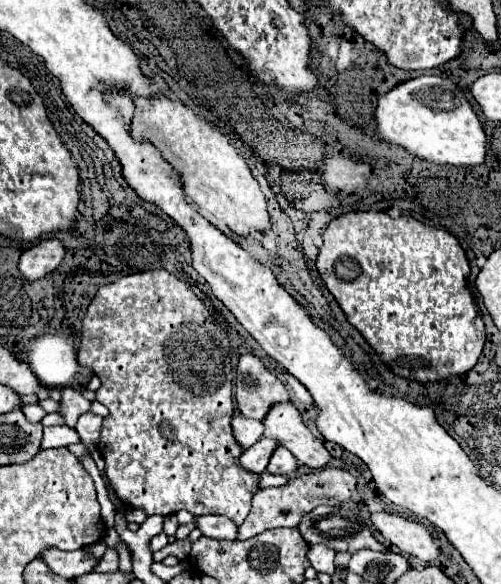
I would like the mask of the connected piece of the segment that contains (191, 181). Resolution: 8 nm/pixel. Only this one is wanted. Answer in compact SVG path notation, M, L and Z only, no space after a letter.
M165 94L133 100L137 108L129 126L129 134L143 142L149 140L159 150L159 154L173 166L175 174L181 178L185 196L197 208L201 208L201 214L209 222L217 226L221 224L235 234L249 234L251 230L263 232L271 226L265 196L259 190L257 180L253 178L245 160L235 152L235 148L221 132L211 128L189 106L167 98Z

